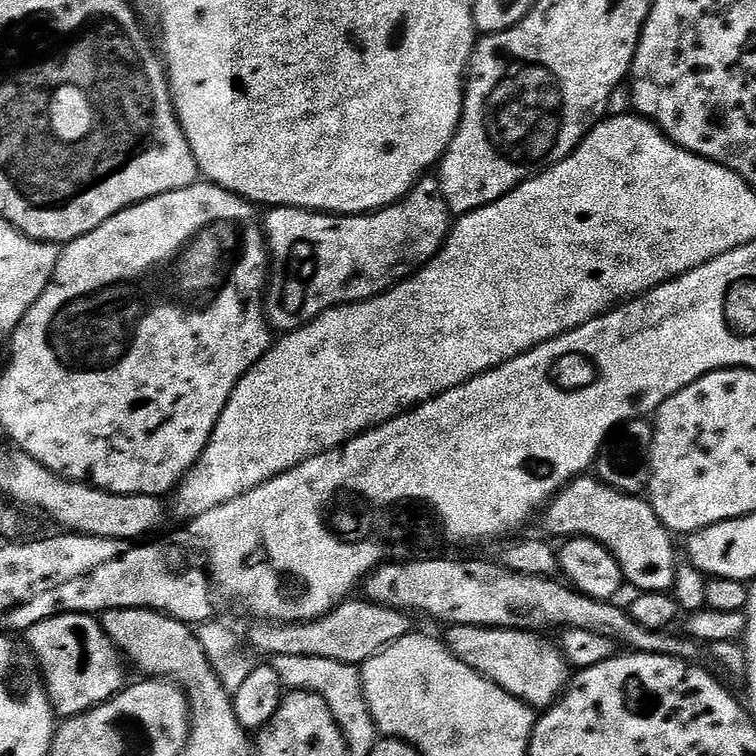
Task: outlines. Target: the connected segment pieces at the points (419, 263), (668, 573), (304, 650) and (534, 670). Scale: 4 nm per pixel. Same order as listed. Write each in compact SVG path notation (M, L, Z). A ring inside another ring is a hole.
M432 174L421 176L416 181L416 185L408 191L408 195L403 196L397 204L392 204L389 208L381 208L374 212L366 212L359 216L341 216L339 214L314 212L307 208L282 208L279 206L273 207L269 212L272 213L268 217L265 215L262 220L264 239L268 246L268 259L270 261L270 267L266 273L266 287L262 293L262 307L269 325L280 334L296 331L302 325L310 323L313 318L319 316L327 308L336 308L340 304L357 304L359 300L368 300L372 296L378 296L381 292L388 291L393 284L398 284L401 280L407 280L413 272L423 268L444 247L450 231L448 203L444 200L439 179Z
M585 474L575 477L560 489L548 501L543 515L544 528L549 532L549 537L585 536L596 540L616 559L625 581L633 584L636 590L671 593L678 563L676 552L672 549L673 537L654 514L647 499L628 496L603 484L595 475Z
M349 598L343 604L337 604L331 612L325 616L319 616L317 620L307 620L301 624L281 624L279 622L256 622L256 625L248 632L248 640L260 652L265 652L265 657L273 658L278 655L291 657L326 658L335 662L348 663L362 666L371 656L376 656L388 644L398 642L398 638L409 636L414 631L413 617L402 610L387 608L381 604L375 604L367 598Z
M454 624L443 634L442 640L448 649L466 666L470 666L478 674L492 680L502 690L506 690L514 698L518 698L523 704L529 704L533 710L547 710L560 699L565 688L570 683L570 665L564 658L563 651L556 648L548 640L543 640L541 633L536 630L522 628L483 628L470 626L469 624Z

